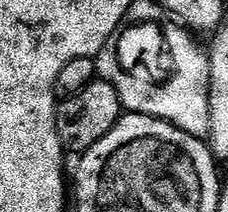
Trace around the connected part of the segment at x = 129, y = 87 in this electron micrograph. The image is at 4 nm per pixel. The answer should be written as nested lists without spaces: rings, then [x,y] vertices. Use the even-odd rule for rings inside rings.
[[[175,25],[169,44],[169,48],[179,50],[179,86],[163,86],[163,90],[151,90],[151,86],[139,86],[139,82],[131,82],[131,78],[127,78],[127,74],[123,74],[119,66],[115,66],[115,42],[105,44],[105,48],[99,53],[97,66],[101,71],[102,81],[117,88],[124,111],[159,118],[162,122],[185,131],[189,136],[206,139],[209,132],[209,94],[195,90],[201,82],[201,68],[197,66],[193,50],[183,42],[183,29],[182,25]]]

